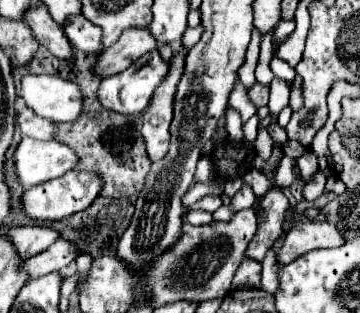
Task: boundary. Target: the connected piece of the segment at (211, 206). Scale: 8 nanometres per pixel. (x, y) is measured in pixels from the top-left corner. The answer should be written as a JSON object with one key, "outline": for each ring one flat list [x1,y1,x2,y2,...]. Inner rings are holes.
{"outline":[[208,194,208,196,204,196,202,200,198,200,194,206,187,209,185,211,184,217,187,216,189,211,194,210,194,208,200,208,200,210,206,210,206,212,214,212,214,210,216,210,220,204,222,204,220,196,216,196,216,194]]}

